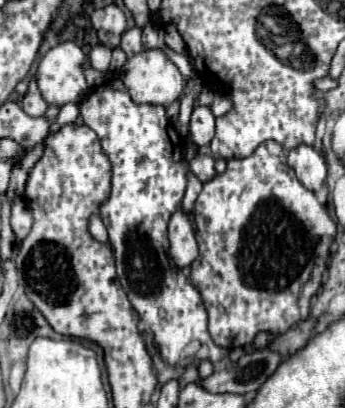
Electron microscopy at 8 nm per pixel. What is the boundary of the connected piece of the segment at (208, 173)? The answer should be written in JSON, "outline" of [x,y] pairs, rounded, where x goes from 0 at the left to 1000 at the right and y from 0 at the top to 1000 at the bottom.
{"outline":[[[597,380],[591,385],[583,385],[586,390],[577,390],[577,382],[565,385],[559,395],[568,407],[580,407],[580,441],[588,449],[606,449],[612,439],[623,439],[629,434],[629,419],[623,419],[623,390],[612,385],[612,380]]]}

